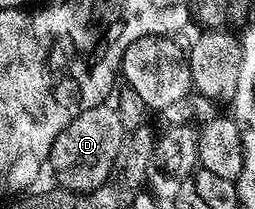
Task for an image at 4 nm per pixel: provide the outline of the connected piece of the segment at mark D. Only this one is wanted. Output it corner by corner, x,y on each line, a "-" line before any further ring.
111,104
95,105
90,107
90,111
82,111
82,115
78,115
78,119
74,119
74,123
54,139
47,164
50,169
52,165
55,184
74,193
89,193
102,187
114,167
114,159
118,159
125,136
122,119
118,119
118,111

